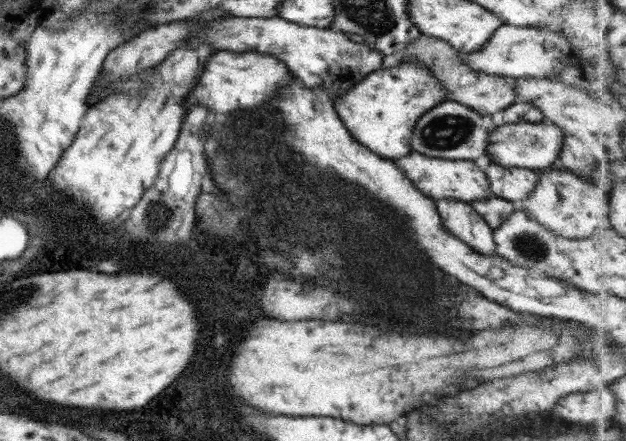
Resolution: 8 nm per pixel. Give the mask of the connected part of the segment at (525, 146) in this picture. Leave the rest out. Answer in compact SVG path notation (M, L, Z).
M529 122L507 123L495 128L487 136L486 154L491 156L491 162L499 166L522 169L547 168L558 156L562 145L563 130L559 126L545 122L545 124L529 124Z

